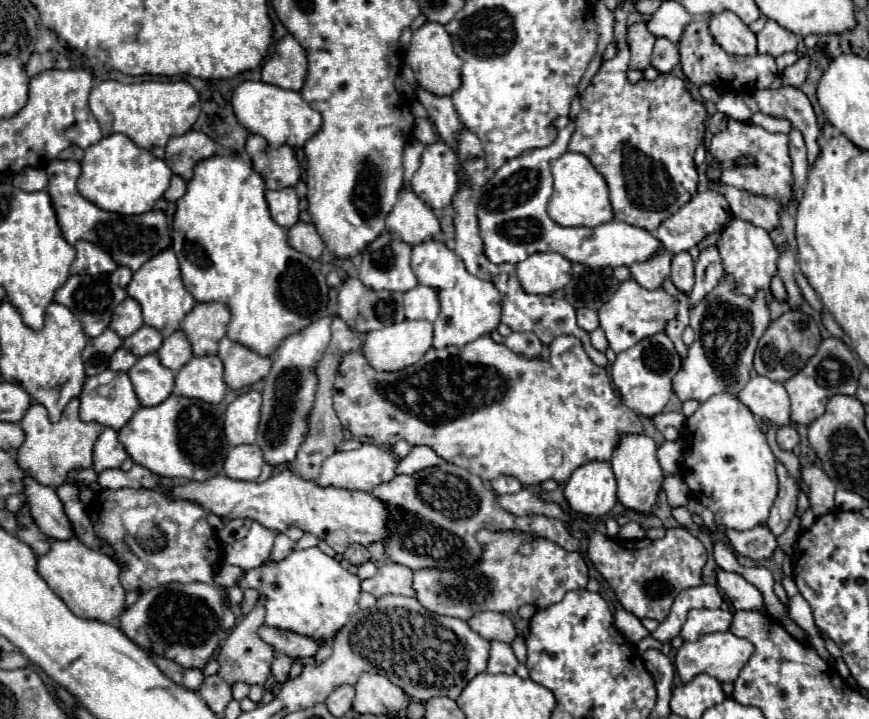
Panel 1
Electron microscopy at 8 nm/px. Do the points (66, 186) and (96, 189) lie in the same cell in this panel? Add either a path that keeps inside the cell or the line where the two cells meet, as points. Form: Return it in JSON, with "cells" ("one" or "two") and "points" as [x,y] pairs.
{"cells":"two","points":[[81,163],[81,174],[77,181],[78,192],[86,200],[93,202],[98,208],[123,216],[143,214],[154,209]]}

